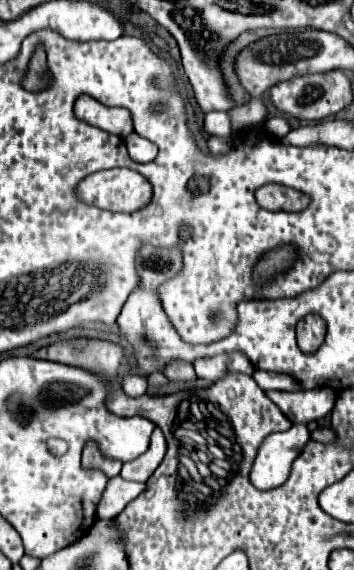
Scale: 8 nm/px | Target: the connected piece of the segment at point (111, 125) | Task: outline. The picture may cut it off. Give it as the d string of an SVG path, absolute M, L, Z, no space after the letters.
M80 97L80 101L74 105L74 113L80 121L118 137L128 137L134 131L130 113L126 109L108 109L92 101L92 97Z

